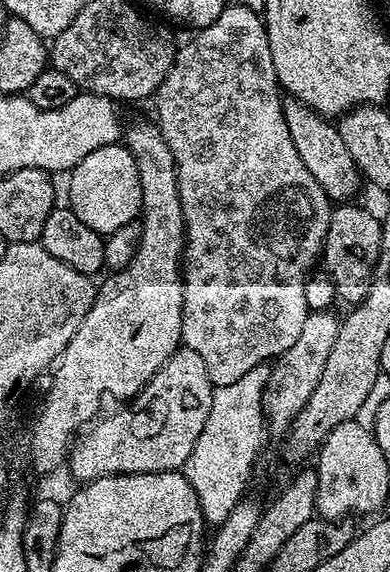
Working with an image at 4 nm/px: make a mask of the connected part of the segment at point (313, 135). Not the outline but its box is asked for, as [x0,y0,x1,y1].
[282,97,364,200]

